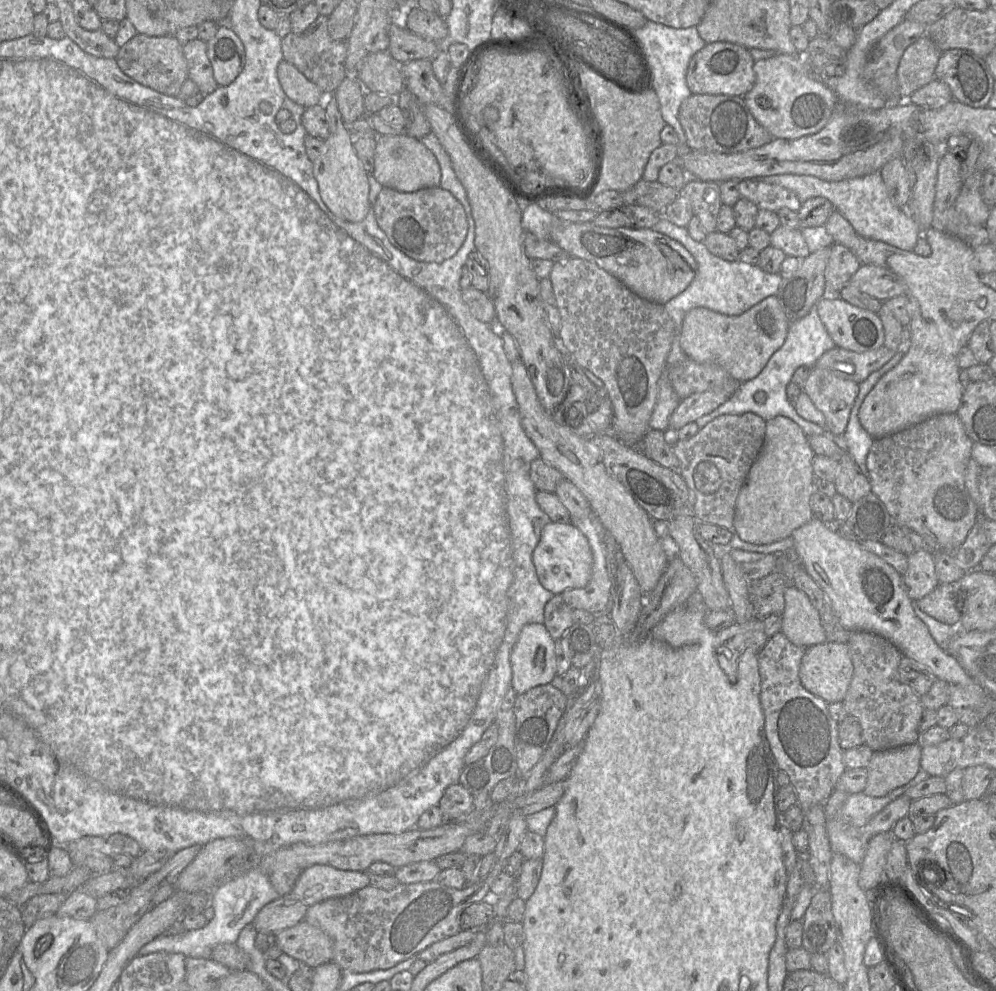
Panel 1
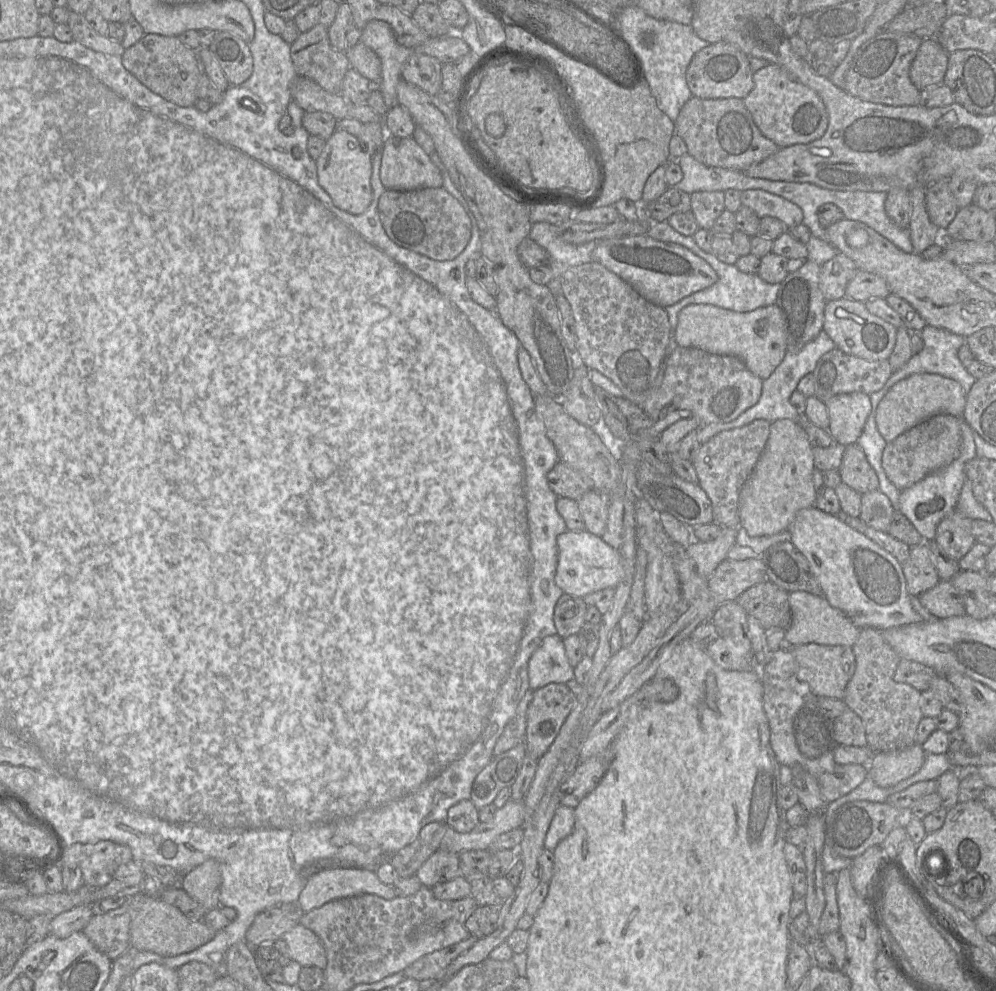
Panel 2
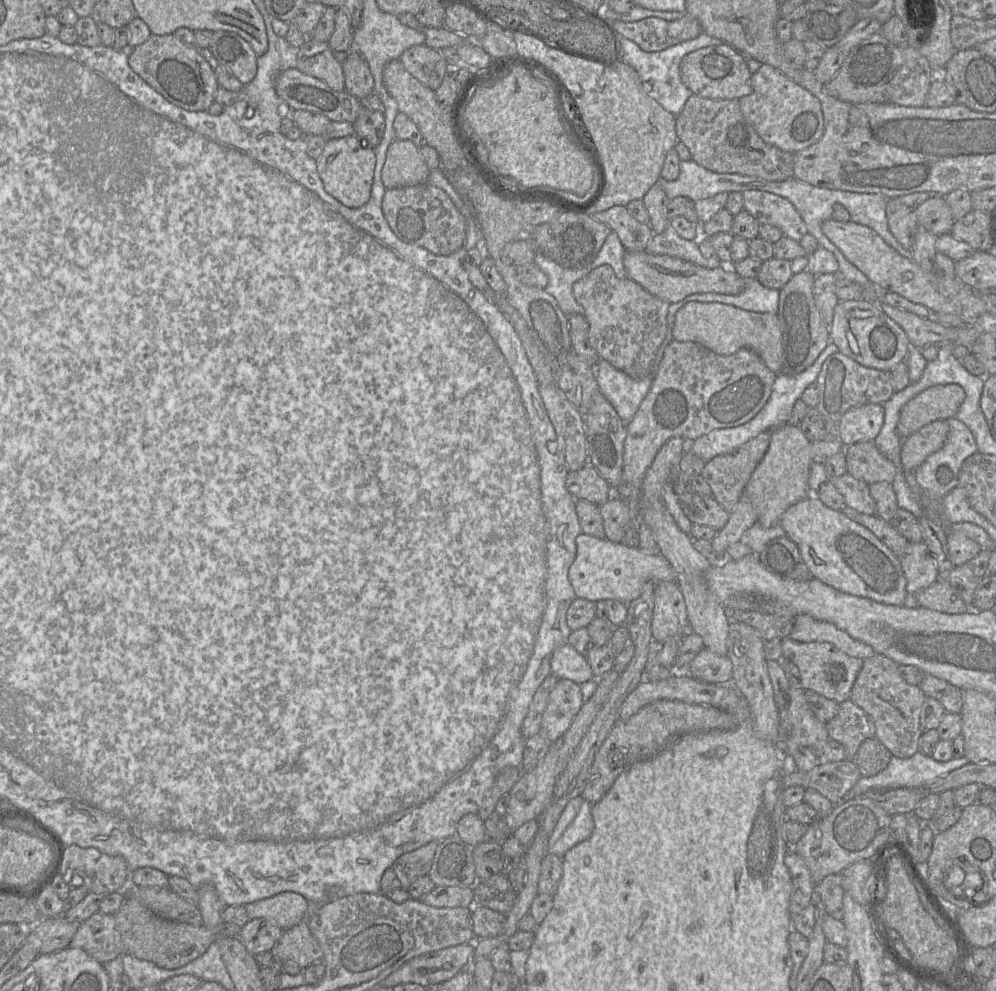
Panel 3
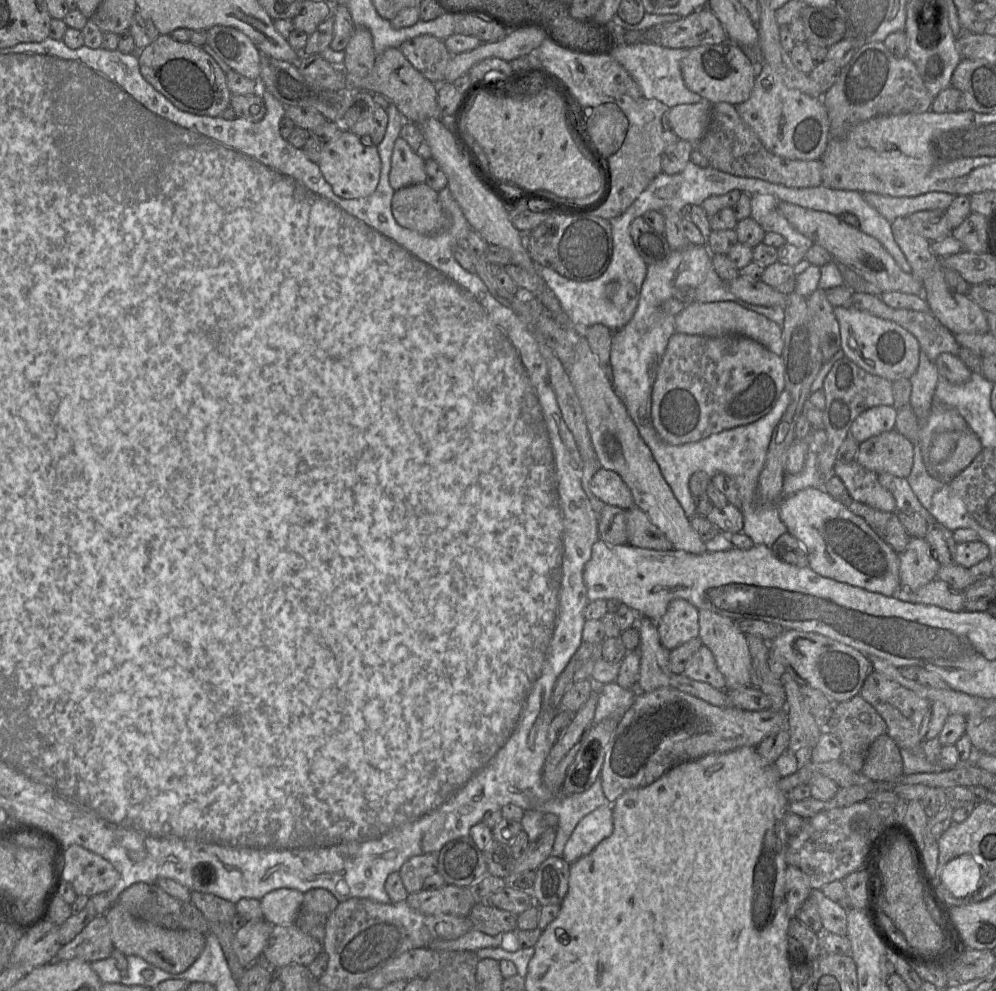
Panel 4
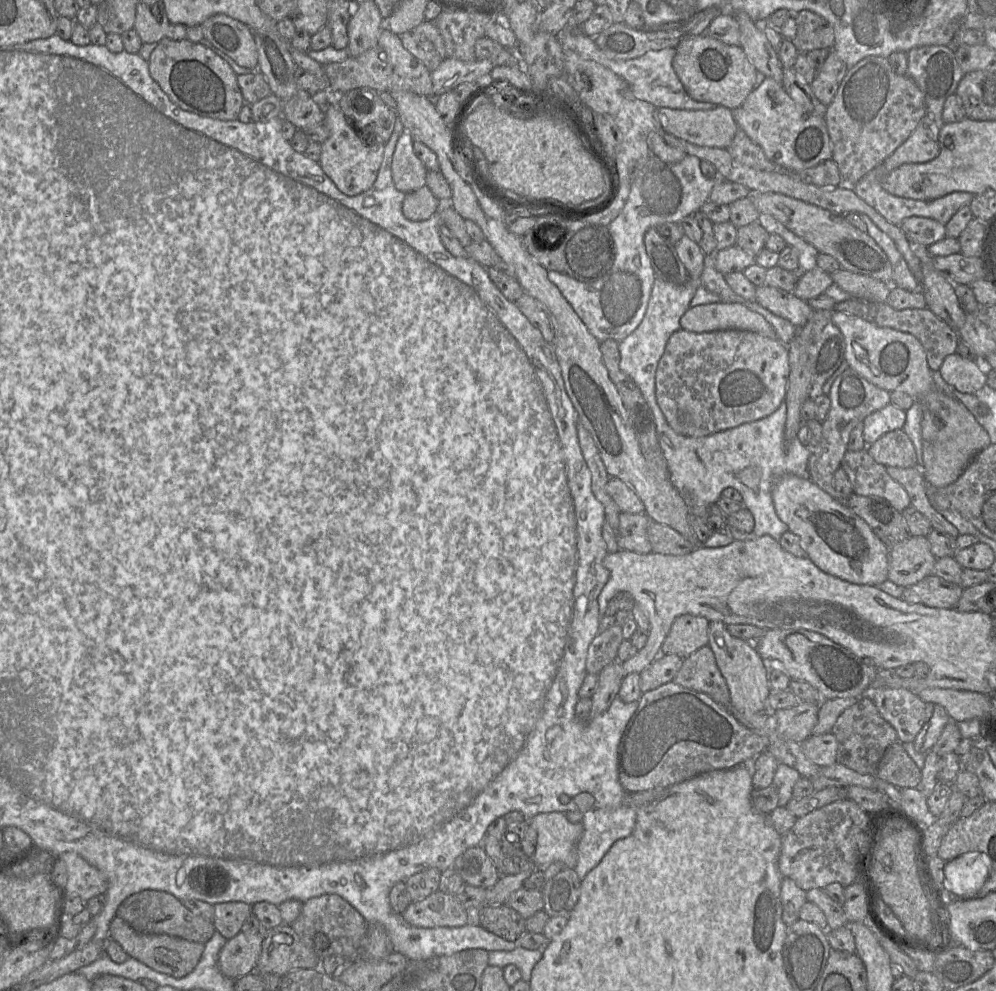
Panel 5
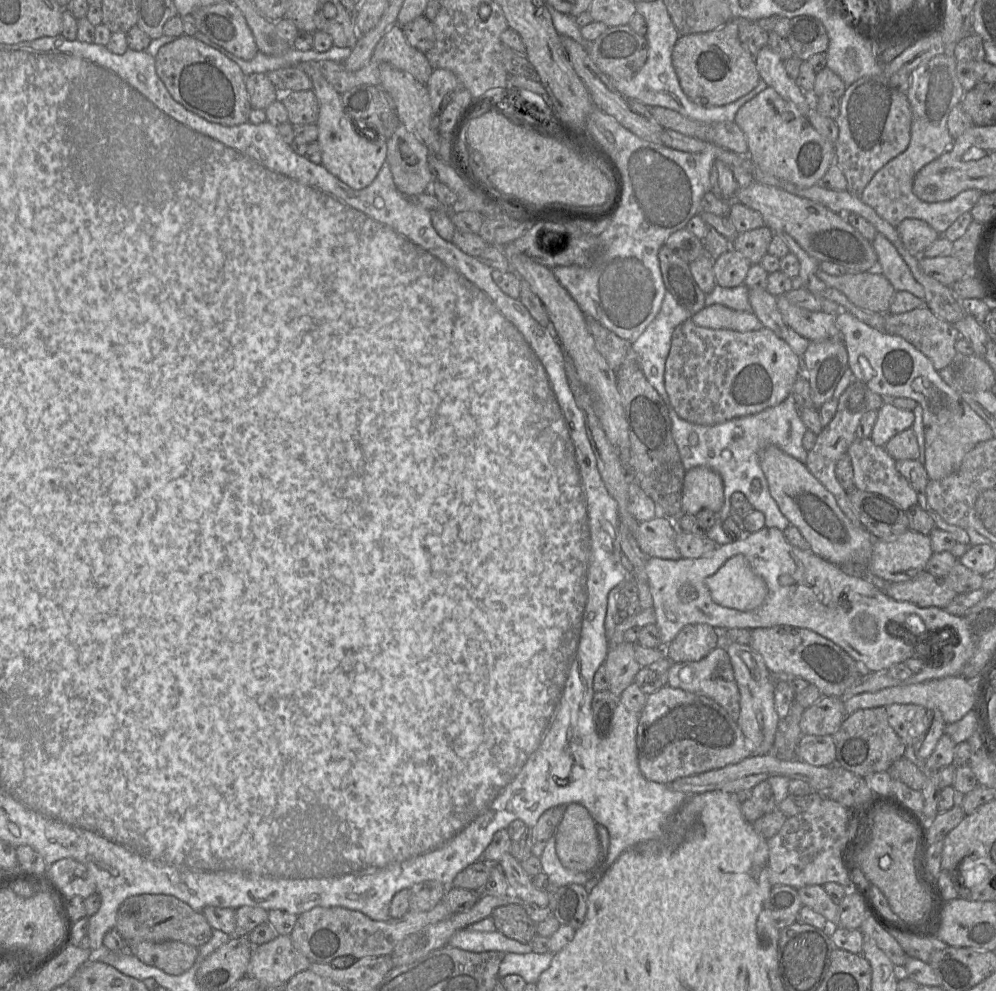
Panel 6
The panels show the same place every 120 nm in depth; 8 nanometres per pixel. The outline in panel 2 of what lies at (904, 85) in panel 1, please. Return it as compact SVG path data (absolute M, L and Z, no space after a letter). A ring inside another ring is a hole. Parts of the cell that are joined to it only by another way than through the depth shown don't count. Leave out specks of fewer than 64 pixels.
M936 38L922 40L911 64L909 76L920 91L943 82L949 53Z

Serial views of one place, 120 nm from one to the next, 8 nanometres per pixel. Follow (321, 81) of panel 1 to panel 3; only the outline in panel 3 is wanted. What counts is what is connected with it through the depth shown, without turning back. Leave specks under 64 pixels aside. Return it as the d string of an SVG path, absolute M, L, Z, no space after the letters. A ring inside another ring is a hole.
M308 37L298 49L296 68L322 80L336 91L345 90L343 64L335 59L328 42Z

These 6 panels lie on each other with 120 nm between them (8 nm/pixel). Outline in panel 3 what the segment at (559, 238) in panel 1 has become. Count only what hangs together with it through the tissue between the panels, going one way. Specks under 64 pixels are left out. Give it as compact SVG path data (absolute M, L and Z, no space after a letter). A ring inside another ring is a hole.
M647 251L626 252L623 259L627 276L654 296L672 304L696 293L714 292L736 295L744 289L744 279L729 265L704 268L691 262Z

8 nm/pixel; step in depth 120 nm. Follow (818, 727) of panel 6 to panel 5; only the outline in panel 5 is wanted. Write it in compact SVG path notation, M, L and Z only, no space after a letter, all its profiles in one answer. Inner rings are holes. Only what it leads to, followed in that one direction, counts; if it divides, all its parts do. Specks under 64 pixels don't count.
M800 702L794 707L772 712L779 734L784 739L802 743L812 735L819 707L820 703Z

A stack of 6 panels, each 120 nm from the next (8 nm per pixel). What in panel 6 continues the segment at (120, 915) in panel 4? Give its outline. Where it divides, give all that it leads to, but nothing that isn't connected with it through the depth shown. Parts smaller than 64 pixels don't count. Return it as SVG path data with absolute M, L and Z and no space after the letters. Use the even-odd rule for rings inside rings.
M179 941L127 943L132 955L143 963L170 975L189 970L198 956L198 948Z

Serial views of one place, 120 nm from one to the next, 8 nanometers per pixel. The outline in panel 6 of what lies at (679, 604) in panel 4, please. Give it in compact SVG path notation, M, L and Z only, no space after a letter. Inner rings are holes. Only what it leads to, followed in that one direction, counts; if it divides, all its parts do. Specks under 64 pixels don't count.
M689 624L662 649L672 663L696 662L721 644L722 636L719 630L708 624Z

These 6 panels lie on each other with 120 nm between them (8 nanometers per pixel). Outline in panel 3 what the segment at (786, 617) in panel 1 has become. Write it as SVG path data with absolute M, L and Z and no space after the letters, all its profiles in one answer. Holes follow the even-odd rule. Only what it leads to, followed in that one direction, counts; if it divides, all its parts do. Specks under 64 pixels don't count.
M799 614L788 636L798 642L828 642L849 656L865 659L875 654L867 644L853 639L834 624Z

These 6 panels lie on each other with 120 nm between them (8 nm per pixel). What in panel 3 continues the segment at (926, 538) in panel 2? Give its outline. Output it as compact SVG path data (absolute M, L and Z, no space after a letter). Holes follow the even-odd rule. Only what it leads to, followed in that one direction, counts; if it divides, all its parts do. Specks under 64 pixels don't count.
M953 417L947 422L949 432L944 446L915 470L917 483L930 500L941 500L957 487L963 462L978 452L973 434L962 421Z

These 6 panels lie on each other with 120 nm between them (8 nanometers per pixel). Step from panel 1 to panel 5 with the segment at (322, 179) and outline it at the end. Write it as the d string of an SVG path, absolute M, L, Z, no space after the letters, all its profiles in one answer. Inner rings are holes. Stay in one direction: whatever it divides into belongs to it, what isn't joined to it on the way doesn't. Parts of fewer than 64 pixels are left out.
M336 96L335 101L329 101L324 107L324 123L329 129L329 137L321 146L321 156L318 162L322 170L347 196L355 196L367 191L377 178L385 144L378 142L375 135L367 135L362 142L360 132L351 126L337 106Z

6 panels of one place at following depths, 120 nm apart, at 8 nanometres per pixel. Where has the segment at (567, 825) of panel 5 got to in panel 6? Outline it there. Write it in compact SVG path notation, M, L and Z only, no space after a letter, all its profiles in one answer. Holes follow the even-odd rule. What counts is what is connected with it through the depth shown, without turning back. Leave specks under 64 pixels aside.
M555 836L548 840L540 860L543 872L549 879L548 891L550 893L568 884L585 885L592 876L592 872L574 872L562 865L556 852Z

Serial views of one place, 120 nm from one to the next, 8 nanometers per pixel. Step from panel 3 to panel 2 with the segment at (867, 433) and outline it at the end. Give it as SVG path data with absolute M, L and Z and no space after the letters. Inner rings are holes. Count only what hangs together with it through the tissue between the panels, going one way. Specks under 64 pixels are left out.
M862 392L839 394L824 403L827 407L830 420L828 432L834 441L844 446L856 443L871 413L870 396Z

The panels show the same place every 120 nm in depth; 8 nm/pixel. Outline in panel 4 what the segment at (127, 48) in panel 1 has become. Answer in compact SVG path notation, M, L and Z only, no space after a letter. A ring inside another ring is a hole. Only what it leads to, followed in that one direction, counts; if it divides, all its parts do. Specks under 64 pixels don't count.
M159 35L141 50L138 61L144 79L178 109L198 115L220 116L230 107L232 94L226 74L202 47L191 42L178 42L170 35Z

